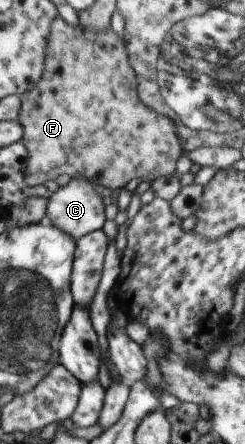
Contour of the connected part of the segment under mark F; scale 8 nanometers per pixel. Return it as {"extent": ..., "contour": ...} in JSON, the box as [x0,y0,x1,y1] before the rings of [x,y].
{"extent":[17,19,186,189],"contour":[[[56,19],[52,22],[51,33],[48,38],[48,45],[45,49],[46,58],[44,59],[44,71],[42,78],[37,85],[25,94],[18,96],[21,105],[17,116],[17,121],[23,127],[24,137],[20,142],[28,148],[28,171],[25,175],[25,181],[29,187],[41,185],[45,182],[53,182],[59,175],[68,175],[71,177],[83,177],[93,183],[93,187],[101,189],[121,189],[129,183],[131,179],[142,179],[142,181],[152,181],[158,177],[167,177],[175,174],[176,162],[179,161],[180,155],[186,155],[184,143],[181,143],[175,132],[175,124],[164,116],[154,112],[152,109],[145,107],[141,103],[139,93],[136,91],[136,72],[131,71],[130,63],[127,63],[127,52],[125,51],[122,37],[113,33],[112,30],[93,31],[93,29],[83,27],[80,24],[75,26],[67,25],[63,19]]]}

